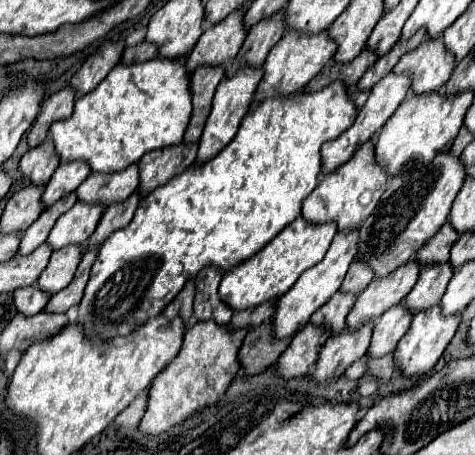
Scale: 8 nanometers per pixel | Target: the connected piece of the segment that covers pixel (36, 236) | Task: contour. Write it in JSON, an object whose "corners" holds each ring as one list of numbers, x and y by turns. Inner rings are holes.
{"corners":[[69,193,65,197,61,197,61,201,53,203,51,207,45,209,45,213,33,221,33,225,23,233,23,239,21,239,21,247,19,247,19,253,21,255,27,255,29,251,37,249,39,245,45,243,49,231,53,229,55,221,67,211,73,207,73,203,77,203,77,195,75,193]]}

